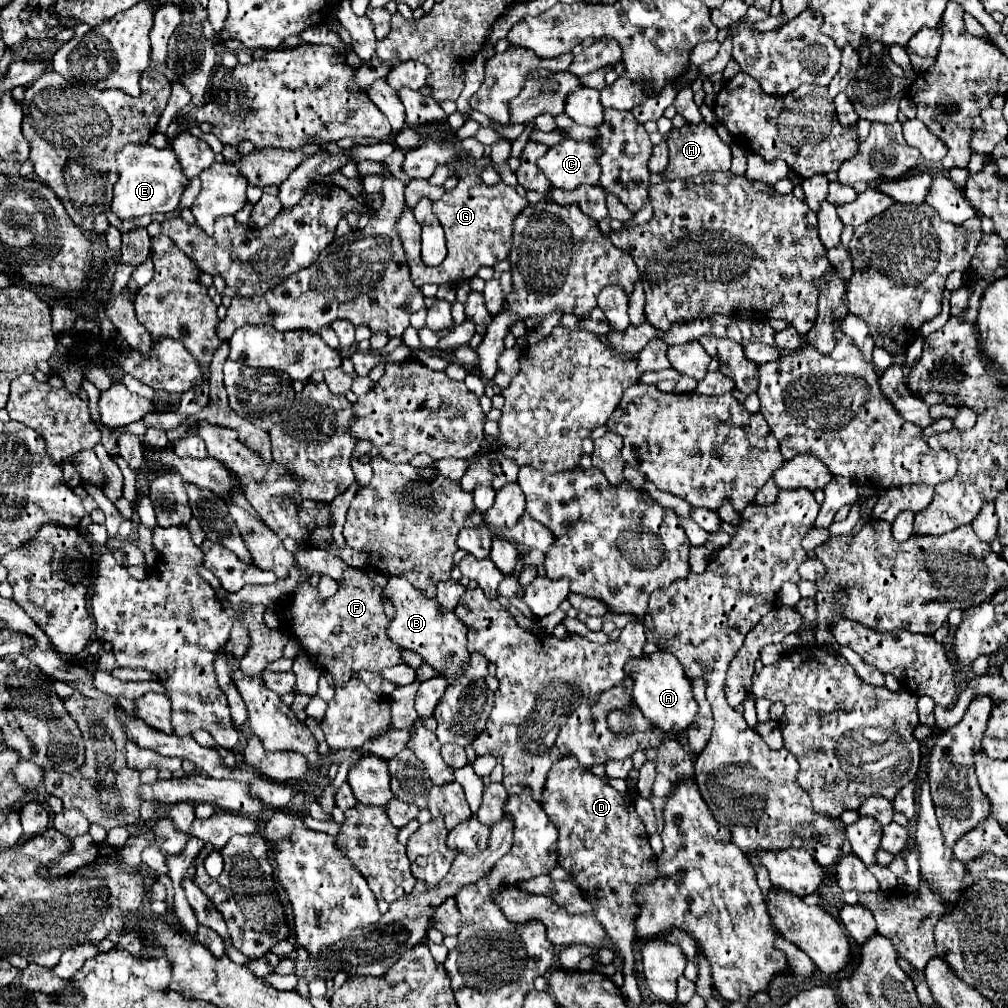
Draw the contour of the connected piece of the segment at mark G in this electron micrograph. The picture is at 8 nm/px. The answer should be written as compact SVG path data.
M462 172L458 185L434 201L434 215L446 231L446 245L452 247L444 263L438 267L426 267L420 257L420 247L404 247L414 285L456 283L458 279L474 277L482 265L494 265L506 259L512 247L512 219L526 207L526 203L526 197L520 197L514 187L502 181L486 185L478 175Z

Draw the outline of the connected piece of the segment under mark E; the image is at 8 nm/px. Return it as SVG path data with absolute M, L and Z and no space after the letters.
M126 145L116 155L120 179L114 185L114 201L112 211L120 219L132 219L142 215L156 215L156 213L172 213L188 189L190 181L184 175L172 147L156 149L152 145Z

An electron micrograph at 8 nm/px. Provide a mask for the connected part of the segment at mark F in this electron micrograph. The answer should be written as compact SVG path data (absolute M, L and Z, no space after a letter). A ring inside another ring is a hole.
M350 569L344 573L344 579L340 581L338 593L334 597L330 597L326 603L318 603L314 589L308 583L298 585L294 591L294 601L290 603L284 625L288 625L290 631L300 637L302 647L310 655L314 655L316 661L324 669L328 669L332 673L332 677L336 679L336 685L346 683L352 677L352 673L356 673L356 671L362 671L362 669L380 671L384 667L400 663L400 647L396 643L392 643L388 639L388 633L386 633L388 631L388 617L384 615L384 609L382 609L380 587L368 575L360 573L358 569Z

